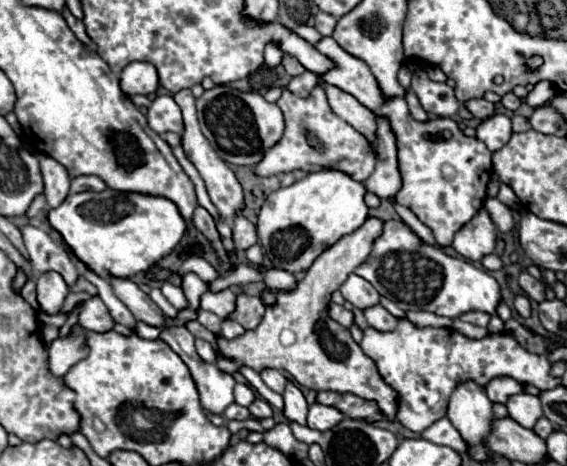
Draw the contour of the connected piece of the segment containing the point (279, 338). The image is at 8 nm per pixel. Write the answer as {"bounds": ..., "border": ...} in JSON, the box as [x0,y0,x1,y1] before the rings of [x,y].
{"bounds":[218,217,398,421],"border":[[[368,217],[360,229],[342,237],[320,257],[316,257],[312,267],[306,271],[306,277],[294,291],[276,293],[276,305],[266,309],[264,319],[256,329],[246,331],[242,337],[232,341],[218,337],[218,369],[236,373],[240,365],[248,365],[260,373],[262,369],[274,367],[286,371],[296,383],[312,391],[354,393],[358,397],[378,401],[378,407],[382,413],[386,413],[386,419],[394,421],[398,395],[382,381],[374,361],[364,355],[360,345],[350,337],[350,331],[332,321],[326,313],[332,291],[336,291],[348,279],[348,275],[366,261],[374,241],[382,235],[382,225],[384,221],[378,217]]]}

